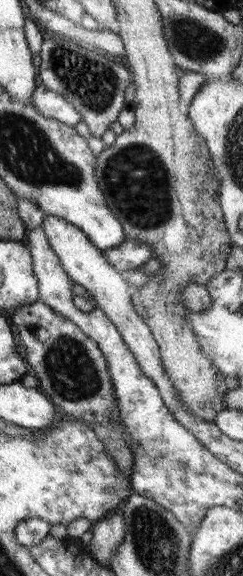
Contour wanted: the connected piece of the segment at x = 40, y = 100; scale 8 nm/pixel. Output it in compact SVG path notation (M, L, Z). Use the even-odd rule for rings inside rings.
M39 86L32 95L32 104L39 111L39 114L45 115L45 118L57 120L66 126L75 127L82 122L82 116L65 98L59 94L53 93L45 86Z

